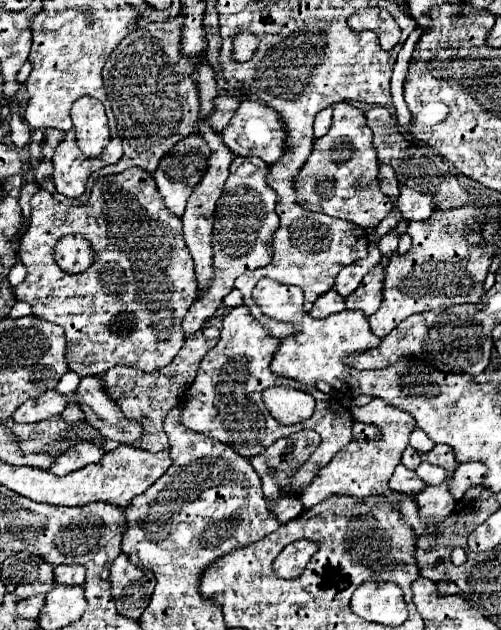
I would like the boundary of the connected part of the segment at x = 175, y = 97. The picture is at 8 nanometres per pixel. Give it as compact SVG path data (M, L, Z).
M183 18L147 24L131 32L119 48L109 56L103 68L105 90L117 118L117 132L123 142L123 158L109 166L107 174L119 174L133 166L153 174L161 158L185 136L197 132L197 88L191 82L191 70L197 60L189 60L179 52Z

